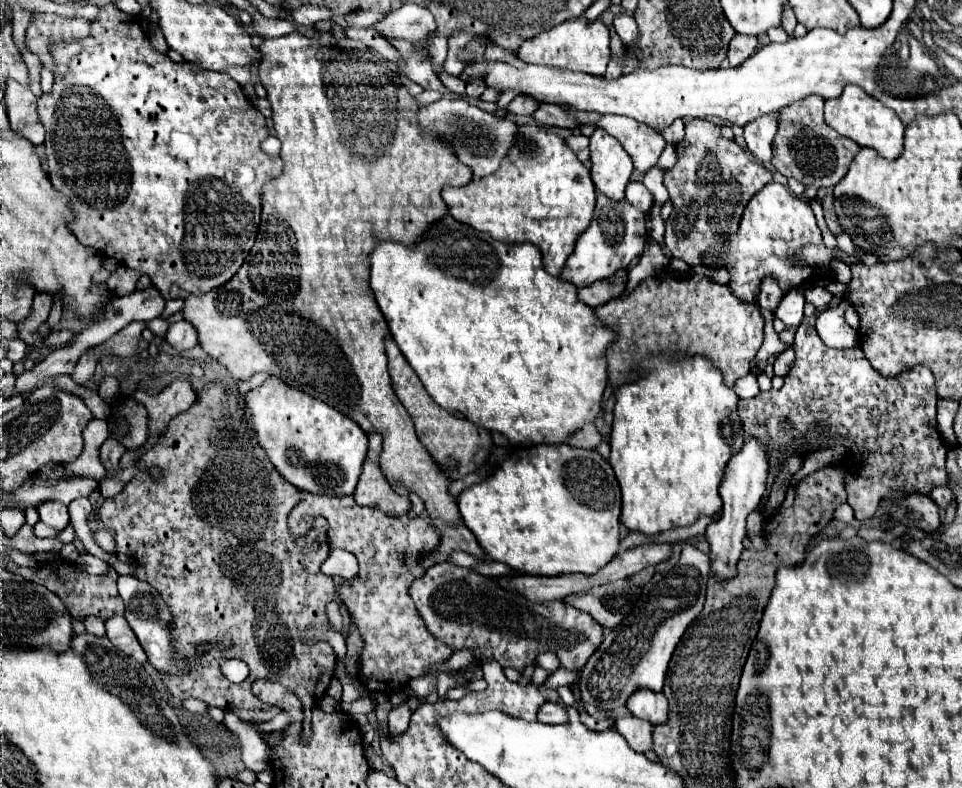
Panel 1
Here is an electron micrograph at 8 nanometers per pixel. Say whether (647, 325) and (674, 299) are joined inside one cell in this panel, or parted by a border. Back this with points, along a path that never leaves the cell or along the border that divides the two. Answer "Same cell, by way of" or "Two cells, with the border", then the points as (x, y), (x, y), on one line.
Same cell, by way of (649, 321)

